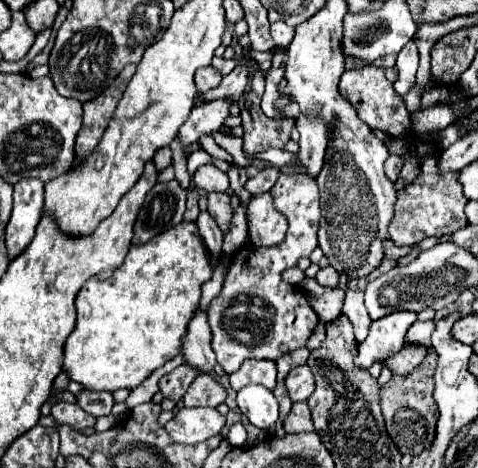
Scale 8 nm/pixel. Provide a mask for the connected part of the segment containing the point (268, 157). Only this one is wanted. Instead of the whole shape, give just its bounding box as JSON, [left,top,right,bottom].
[250,148,297,166]

